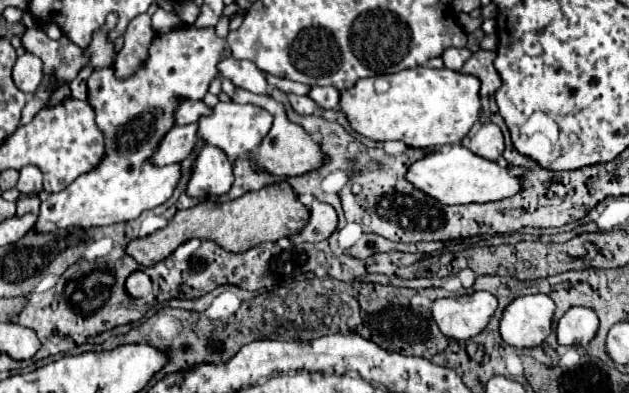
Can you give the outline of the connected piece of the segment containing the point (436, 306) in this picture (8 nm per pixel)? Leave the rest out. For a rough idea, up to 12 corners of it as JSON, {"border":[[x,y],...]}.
{"border":[[487,291],[435,299],[431,313],[455,341],[479,335],[497,309]]}

